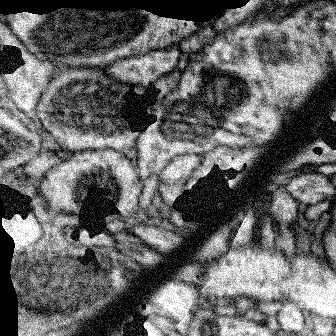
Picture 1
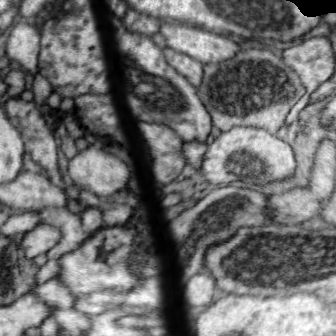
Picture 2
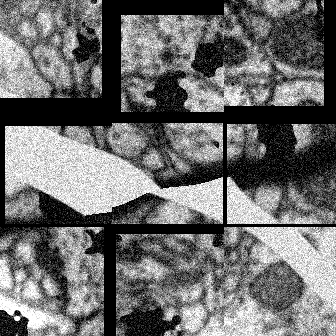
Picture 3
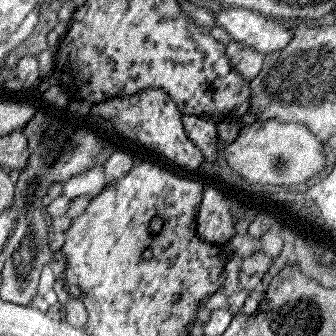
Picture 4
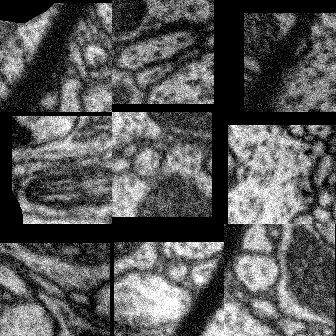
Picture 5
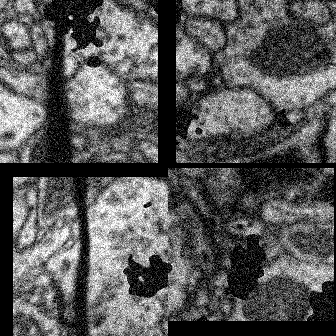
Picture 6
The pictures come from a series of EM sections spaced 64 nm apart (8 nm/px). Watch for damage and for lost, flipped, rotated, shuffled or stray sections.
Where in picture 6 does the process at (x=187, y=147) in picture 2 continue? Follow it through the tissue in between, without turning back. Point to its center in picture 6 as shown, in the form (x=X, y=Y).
(x=197, y=85)

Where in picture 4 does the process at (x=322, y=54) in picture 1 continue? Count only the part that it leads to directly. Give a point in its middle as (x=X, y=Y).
(x=125, y=34)

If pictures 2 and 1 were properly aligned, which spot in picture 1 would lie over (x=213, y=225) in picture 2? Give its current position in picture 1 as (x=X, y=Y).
(x=129, y=255)

